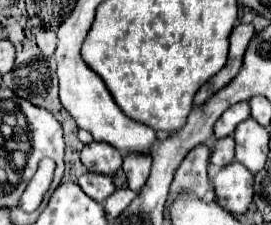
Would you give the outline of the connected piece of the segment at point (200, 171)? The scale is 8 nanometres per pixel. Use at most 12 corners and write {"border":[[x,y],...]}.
{"border":[[198,145],[186,155],[172,181],[170,201],[186,189],[202,197],[210,189],[206,173],[210,149]]}

